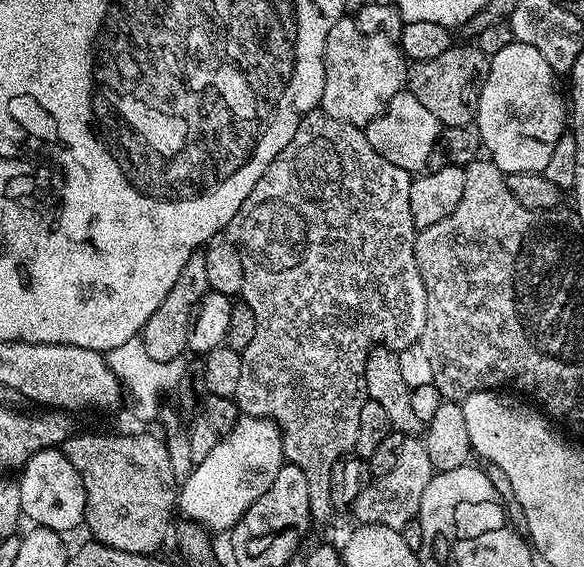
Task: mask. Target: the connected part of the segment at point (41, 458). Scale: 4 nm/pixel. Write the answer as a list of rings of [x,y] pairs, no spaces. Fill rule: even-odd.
[[[57,448],[43,450],[25,463],[19,476],[19,498],[24,519],[33,520],[29,522],[36,527],[50,528],[62,534],[82,527],[85,519],[83,478],[79,478],[79,470],[75,470]]]

